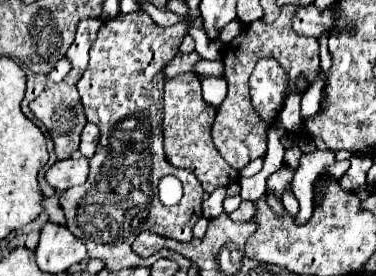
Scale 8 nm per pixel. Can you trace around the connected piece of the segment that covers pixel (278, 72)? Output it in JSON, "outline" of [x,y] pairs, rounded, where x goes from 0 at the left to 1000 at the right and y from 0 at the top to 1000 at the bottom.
{"outline":[[[697,210],[665,275],[665,355],[697,435],[729,449],[766,348],[766,268],[723,210]]]}

